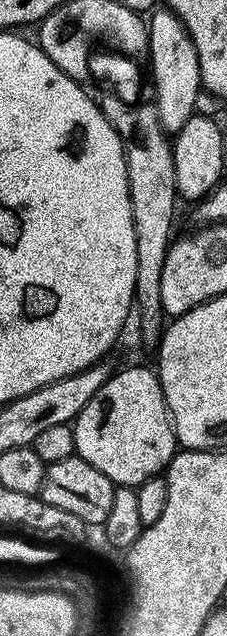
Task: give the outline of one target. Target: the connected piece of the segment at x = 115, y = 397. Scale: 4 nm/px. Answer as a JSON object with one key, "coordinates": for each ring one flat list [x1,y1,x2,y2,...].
{"coordinates":[[145,366,118,369,107,384,87,400,83,412,79,412,72,423,76,457,99,468,99,472,117,486,136,488,147,479,158,477,179,449,161,379,150,370]]}

